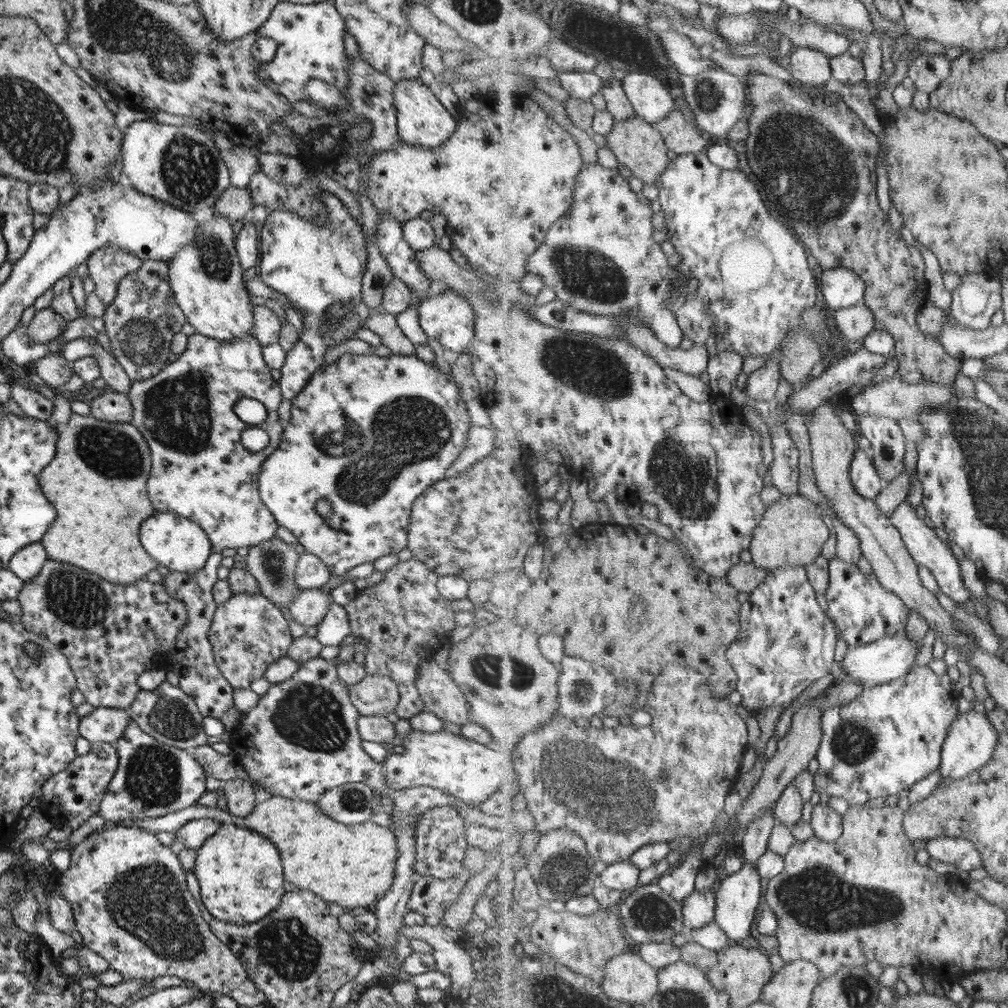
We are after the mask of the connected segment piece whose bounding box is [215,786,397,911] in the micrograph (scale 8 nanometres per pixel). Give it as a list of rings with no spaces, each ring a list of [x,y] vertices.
[[[220,786],[215,792],[218,797],[217,809],[229,813],[233,817],[233,823],[260,834],[273,844],[283,866],[283,880],[291,882],[295,888],[310,890],[325,902],[338,904],[348,911],[357,906],[364,908],[371,902],[376,902],[390,887],[397,856],[396,838],[392,833],[392,827],[381,827],[370,819],[359,824],[344,825],[325,816],[313,803],[270,796],[260,798],[247,816],[239,818],[227,810]]]

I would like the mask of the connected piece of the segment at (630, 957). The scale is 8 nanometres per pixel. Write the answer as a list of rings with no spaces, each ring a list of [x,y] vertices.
[[[638,950],[621,953],[606,965],[601,987],[609,998],[621,1004],[648,1006],[660,992],[659,969],[645,962]]]

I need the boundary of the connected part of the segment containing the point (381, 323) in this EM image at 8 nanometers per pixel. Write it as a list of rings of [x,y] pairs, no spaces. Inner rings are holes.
[[[382,311],[372,312],[363,327],[377,334],[380,344],[389,348],[391,355],[415,355],[413,344],[397,327],[395,316]]]

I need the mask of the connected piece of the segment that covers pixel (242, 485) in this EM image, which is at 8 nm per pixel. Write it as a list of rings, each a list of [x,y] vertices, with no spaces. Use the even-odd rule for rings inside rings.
[[[193,333],[187,337],[186,347],[176,360],[165,365],[157,374],[142,381],[132,381],[126,397],[132,415],[130,424],[135,426],[148,443],[150,471],[146,480],[147,496],[155,512],[168,512],[195,521],[207,535],[212,553],[225,548],[255,546],[269,540],[278,525],[258,497],[257,475],[260,464],[277,448],[284,424],[278,418],[278,406],[282,401],[279,385],[269,375],[264,363],[261,345],[252,334],[231,340],[215,340]],[[243,398],[258,400],[266,408],[266,417],[258,425],[248,425],[239,420],[232,409]],[[257,426],[269,436],[267,448],[249,452],[239,440],[242,430]]]

